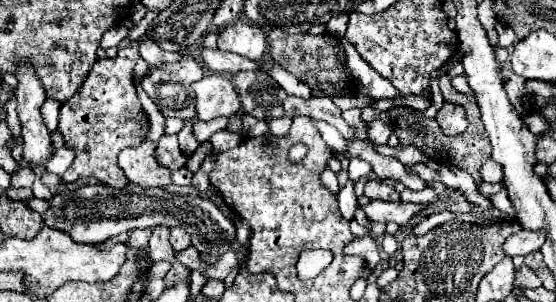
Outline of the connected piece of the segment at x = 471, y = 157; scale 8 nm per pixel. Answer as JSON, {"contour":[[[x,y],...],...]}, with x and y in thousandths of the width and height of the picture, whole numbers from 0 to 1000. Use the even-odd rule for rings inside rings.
{"contour":[[[806,245],[791,252],[791,298],[802,338],[827,344],[838,364],[842,391],[842,424],[838,437],[820,450],[820,523],[817,523],[817,490],[813,490],[813,530],[827,563],[838,563],[856,603],[863,603],[863,550],[881,523],[885,490],[878,477],[878,450],[871,450],[871,417],[863,411],[863,371],[856,358],[853,325],[827,311],[817,298],[809,278]]]}

